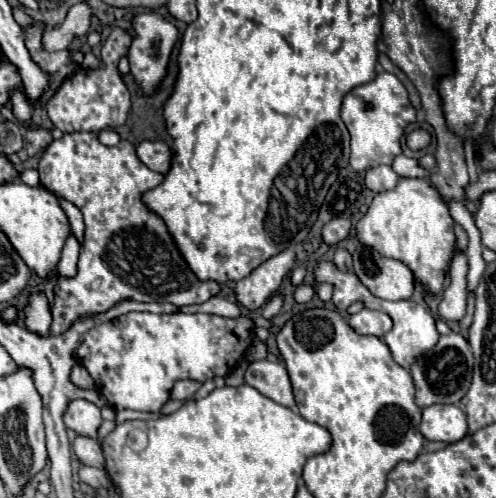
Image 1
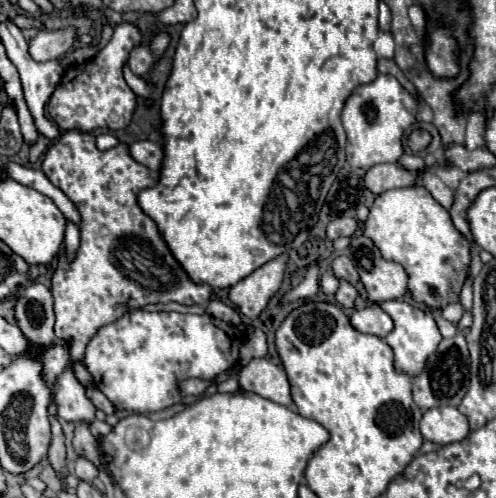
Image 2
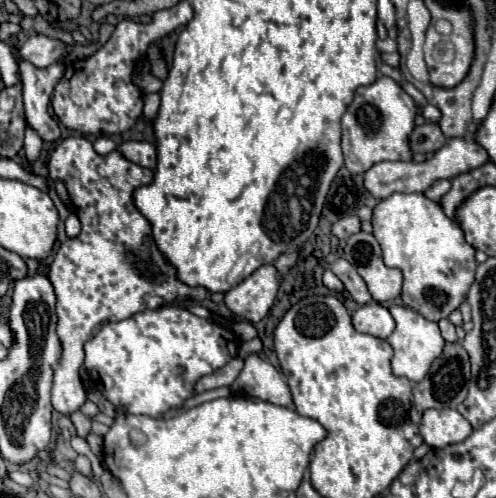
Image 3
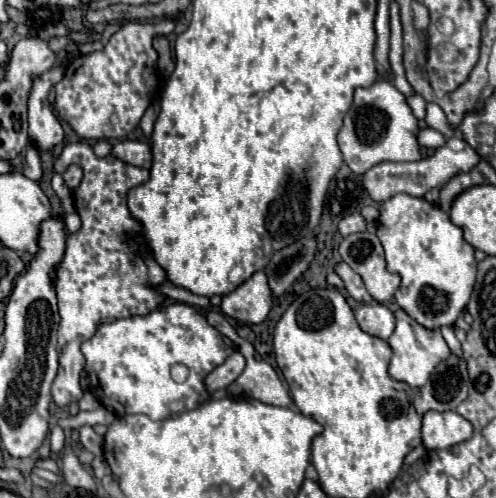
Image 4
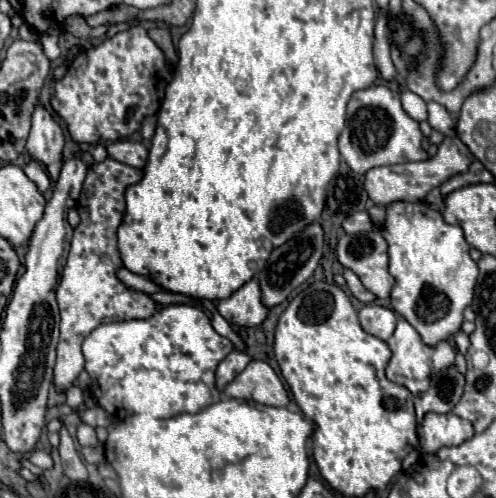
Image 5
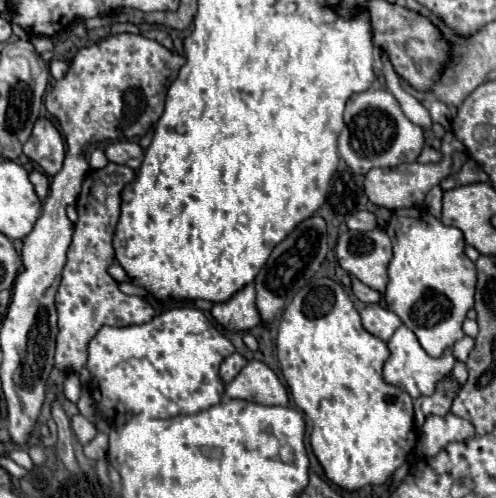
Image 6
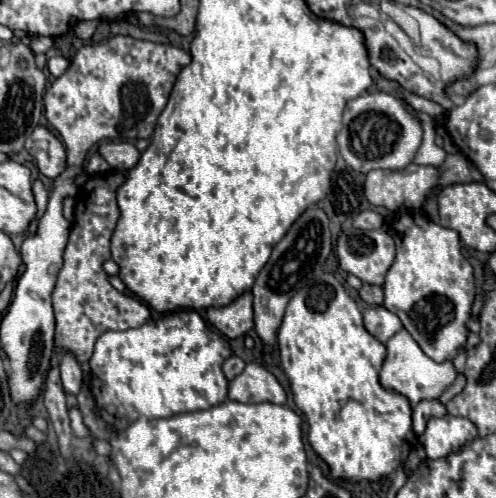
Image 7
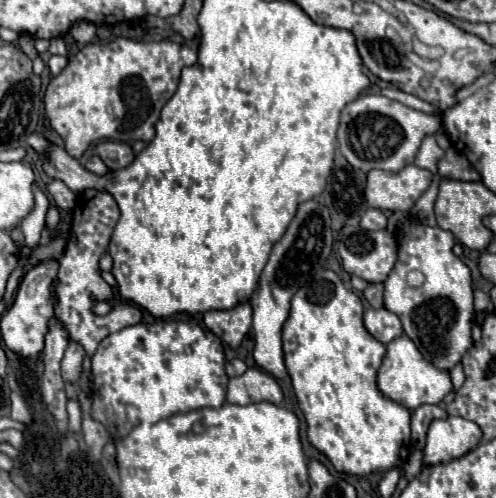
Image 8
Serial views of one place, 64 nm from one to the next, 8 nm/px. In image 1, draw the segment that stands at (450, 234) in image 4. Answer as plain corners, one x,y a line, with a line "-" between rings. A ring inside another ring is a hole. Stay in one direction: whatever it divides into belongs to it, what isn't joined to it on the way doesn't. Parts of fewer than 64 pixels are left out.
400,178
396,188
374,196
368,212
356,222
356,238
382,256
404,262
430,294
438,294
454,254
456,236
452,226
448,206
434,186
422,178

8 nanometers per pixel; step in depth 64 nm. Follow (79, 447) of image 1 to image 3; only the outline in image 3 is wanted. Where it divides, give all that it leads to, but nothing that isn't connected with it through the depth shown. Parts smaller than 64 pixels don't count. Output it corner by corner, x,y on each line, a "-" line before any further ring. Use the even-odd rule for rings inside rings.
74,412
74,414
70,416
70,420
72,420
72,424
74,424
74,428
76,428
76,434
78,434
80,438
86,438
86,436
90,434
90,418
88,418
86,414

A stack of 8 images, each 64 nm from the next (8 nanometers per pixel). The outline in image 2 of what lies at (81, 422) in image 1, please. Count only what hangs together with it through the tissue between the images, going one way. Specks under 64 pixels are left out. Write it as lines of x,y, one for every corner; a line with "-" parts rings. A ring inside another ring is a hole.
72,368
60,376
60,388
56,392
56,402
60,404
58,416
66,422
90,424
96,418
96,406
86,398
84,386
76,380

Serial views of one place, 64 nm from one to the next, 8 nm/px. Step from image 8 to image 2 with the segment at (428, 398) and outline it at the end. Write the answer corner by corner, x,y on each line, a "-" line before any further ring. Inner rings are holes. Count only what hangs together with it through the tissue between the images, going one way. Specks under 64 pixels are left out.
388,300
388,302
380,302
378,306
386,314
390,314
390,318
394,320
394,330
386,336
386,342
394,352
396,370
402,370
410,376
416,376
416,372
420,372
420,368
424,368
428,356
432,352
436,352
436,344
440,344
440,340
442,340
432,314
428,310
424,312
422,308
408,304
408,302
402,302
402,300

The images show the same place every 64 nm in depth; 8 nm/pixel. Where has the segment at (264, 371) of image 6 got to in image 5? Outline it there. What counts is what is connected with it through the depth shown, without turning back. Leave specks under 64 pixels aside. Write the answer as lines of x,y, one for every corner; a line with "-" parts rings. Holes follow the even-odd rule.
252,360
242,374
224,388
224,394
240,400
254,400
266,406
288,406
288,392
278,374
262,360

